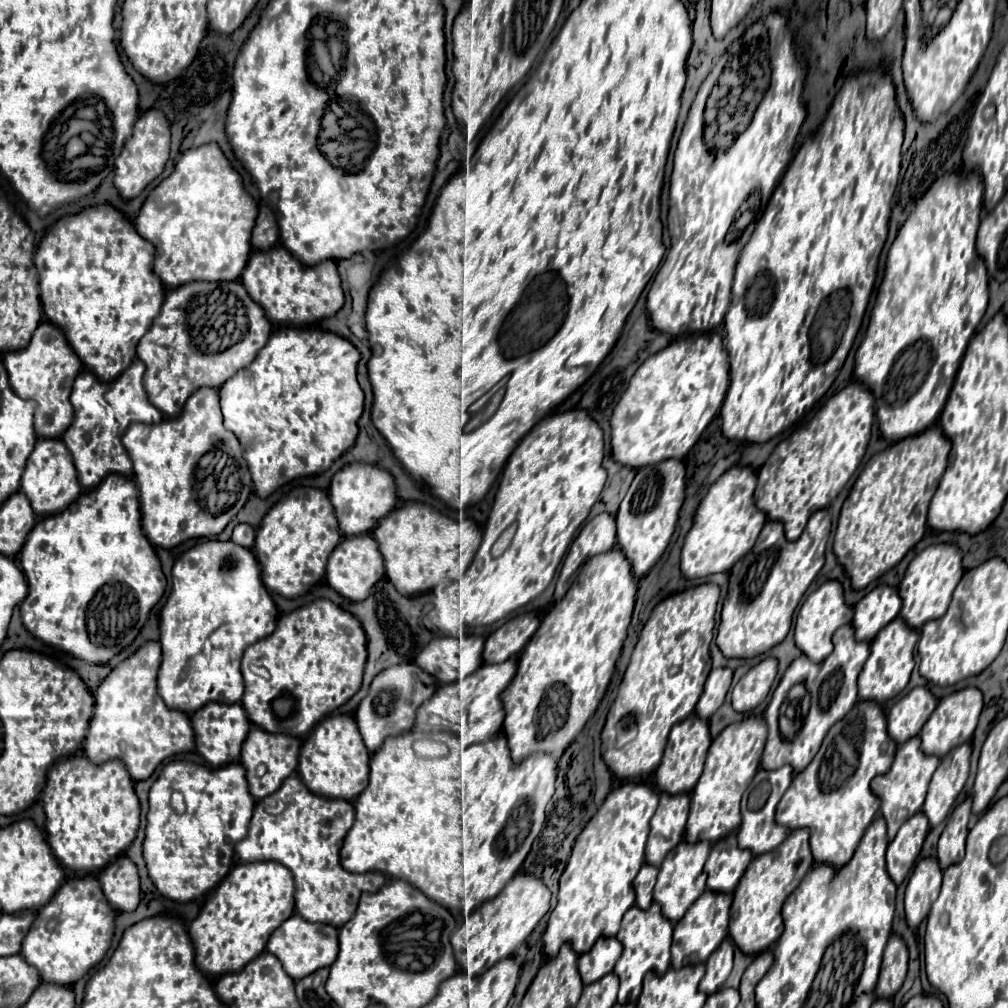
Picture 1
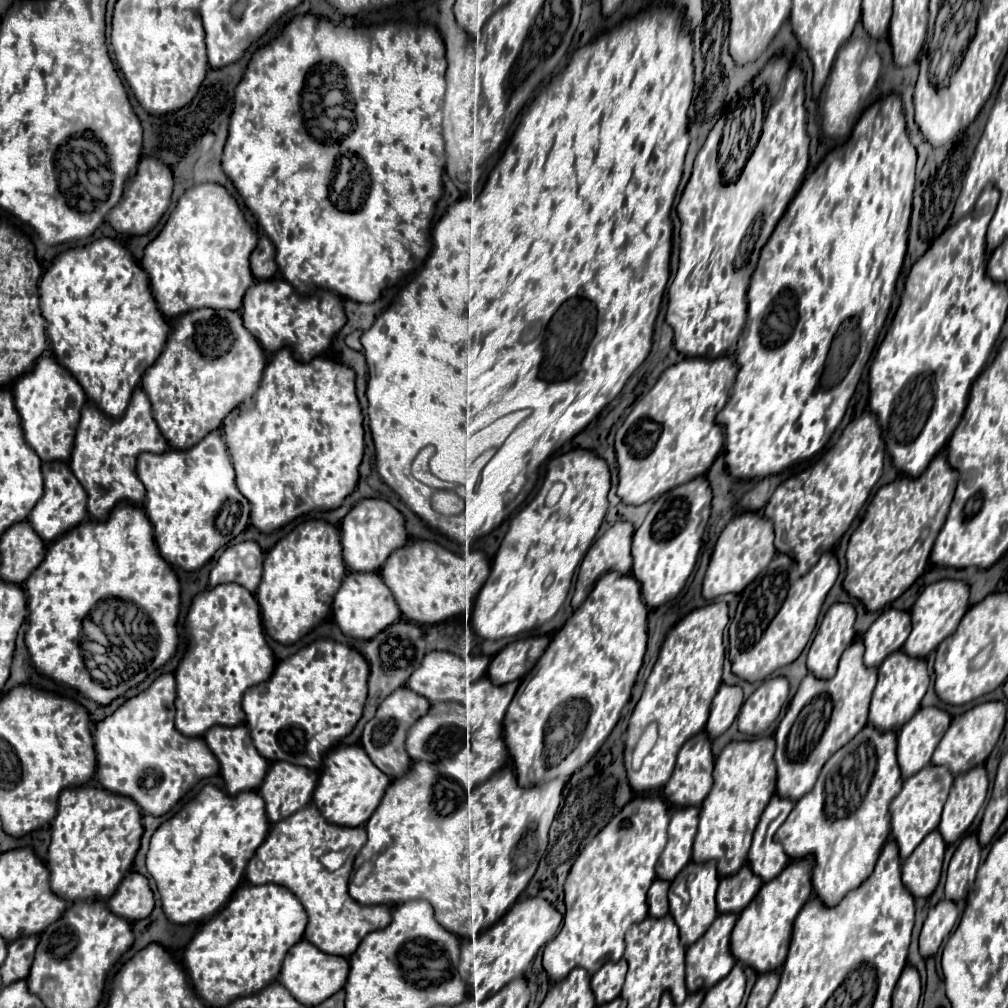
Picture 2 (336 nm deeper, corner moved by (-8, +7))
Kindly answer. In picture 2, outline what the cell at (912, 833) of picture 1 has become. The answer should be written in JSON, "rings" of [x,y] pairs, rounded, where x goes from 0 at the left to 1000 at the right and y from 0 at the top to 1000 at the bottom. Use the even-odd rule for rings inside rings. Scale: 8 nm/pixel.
{"rings":[[[923,825],[913,841],[895,859],[895,873],[907,891],[921,891],[929,883],[935,867],[938,835],[933,825]]]}

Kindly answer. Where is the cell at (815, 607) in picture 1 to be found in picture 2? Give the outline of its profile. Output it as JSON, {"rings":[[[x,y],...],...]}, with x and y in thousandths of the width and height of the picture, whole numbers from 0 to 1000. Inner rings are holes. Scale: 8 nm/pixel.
{"rings":[[[831,597],[819,607],[810,627],[810,633],[802,645],[802,665],[810,673],[821,675],[829,669],[835,647],[849,633],[847,615],[849,605],[843,599]]]}

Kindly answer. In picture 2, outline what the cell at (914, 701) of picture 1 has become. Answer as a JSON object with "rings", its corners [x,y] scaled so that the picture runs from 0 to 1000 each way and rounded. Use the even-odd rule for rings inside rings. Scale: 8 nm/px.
{"rings":[[[913,702],[891,726],[891,758],[895,772],[907,770],[923,758],[925,746],[940,724],[944,712],[933,702]]]}

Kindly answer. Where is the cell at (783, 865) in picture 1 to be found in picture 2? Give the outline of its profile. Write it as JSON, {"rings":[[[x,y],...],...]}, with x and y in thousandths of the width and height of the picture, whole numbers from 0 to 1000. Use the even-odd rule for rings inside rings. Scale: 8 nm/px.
{"rings":[[[804,849],[796,853],[786,853],[774,869],[754,881],[746,897],[738,901],[738,905],[732,909],[724,931],[724,944],[734,956],[748,960],[752,966],[774,962],[782,946],[788,911],[806,889],[806,859],[808,853]]]}

